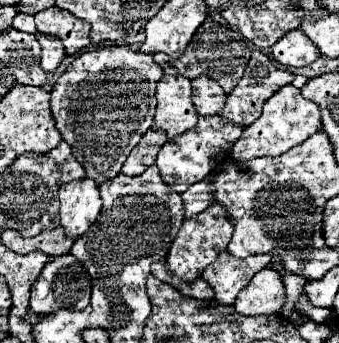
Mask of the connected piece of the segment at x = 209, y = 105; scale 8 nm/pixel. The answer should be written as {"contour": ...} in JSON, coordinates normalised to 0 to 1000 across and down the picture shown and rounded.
{"contour":[[[587,219],[563,242],[569,242],[569,306],[587,335],[640,335],[658,324],[670,271],[652,265],[652,248],[640,248],[634,230]]]}

